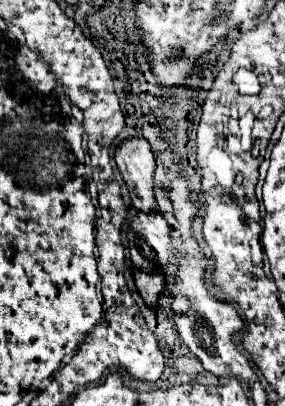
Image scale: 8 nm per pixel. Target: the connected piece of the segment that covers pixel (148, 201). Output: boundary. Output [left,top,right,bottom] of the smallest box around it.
[114,136,156,210]

